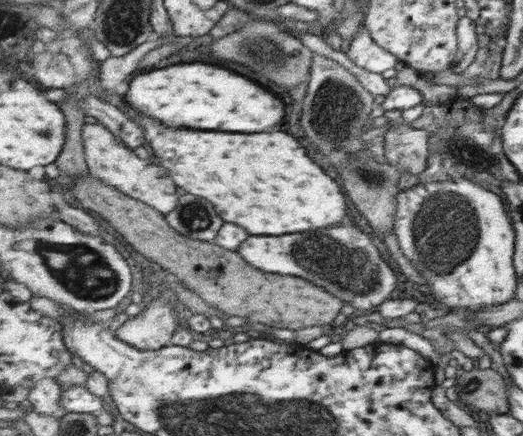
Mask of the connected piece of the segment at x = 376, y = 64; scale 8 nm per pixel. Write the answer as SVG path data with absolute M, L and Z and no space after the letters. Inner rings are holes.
M361 27L359 33L343 49L349 60L357 63L359 67L364 67L367 71L375 73L393 69L401 62L396 58L396 55L375 43L365 27Z

